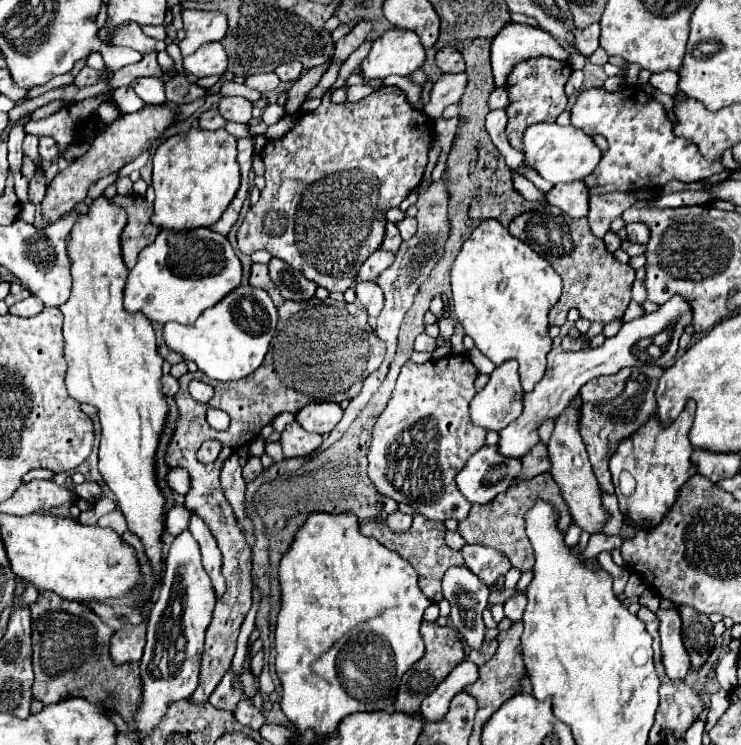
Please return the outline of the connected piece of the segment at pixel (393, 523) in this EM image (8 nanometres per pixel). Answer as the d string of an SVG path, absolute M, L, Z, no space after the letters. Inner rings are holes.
M395 511L387 517L387 525L395 531L395 533L403 533L410 528L413 521L413 517L408 514L404 514L401 511Z

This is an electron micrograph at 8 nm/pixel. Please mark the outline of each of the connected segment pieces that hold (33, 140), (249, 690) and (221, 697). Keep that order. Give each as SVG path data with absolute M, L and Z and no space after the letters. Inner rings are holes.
M27 133L25 135L25 141L23 141L23 153L27 153L33 161L37 161L37 145L39 143L39 139L37 139L37 135L31 135L31 133Z
M249 659L245 661L245 669L243 669L243 683L245 683L245 693L249 695L249 697L253 697L255 695L255 691L257 691L257 679L251 675L251 671L249 671Z
M227 671L227 675L221 679L221 683L217 685L217 689L209 697L209 701L211 701L213 707L225 709L225 711L235 711L237 703L241 701L241 693L231 687L231 681L233 681L233 673Z

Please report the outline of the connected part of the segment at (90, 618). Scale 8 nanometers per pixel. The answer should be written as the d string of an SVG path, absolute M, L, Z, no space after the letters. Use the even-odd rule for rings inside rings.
M41 591L39 599L31 603L33 621L33 699L43 705L59 703L67 697L87 697L91 701L103 701L113 691L115 699L111 707L123 717L123 721L135 727L135 715L143 703L139 679L139 663L115 665L109 647L115 629L109 627L91 607L83 603L65 601L51 591Z

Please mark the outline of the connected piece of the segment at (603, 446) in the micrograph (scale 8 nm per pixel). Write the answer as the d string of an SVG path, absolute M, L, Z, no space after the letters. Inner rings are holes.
M647 365L647 367L631 367L631 369L621 369L615 375L605 375L599 379L593 379L591 383L585 383L579 391L581 397L581 437L587 445L589 461L593 465L593 471L597 475L597 481L603 491L613 493L613 483L609 479L609 457L613 455L617 443L625 437L629 437L633 431L637 431L657 409L657 399L655 391L659 385L659 379L663 375L663 369L657 365ZM619 395L623 395L623 401L615 401Z

